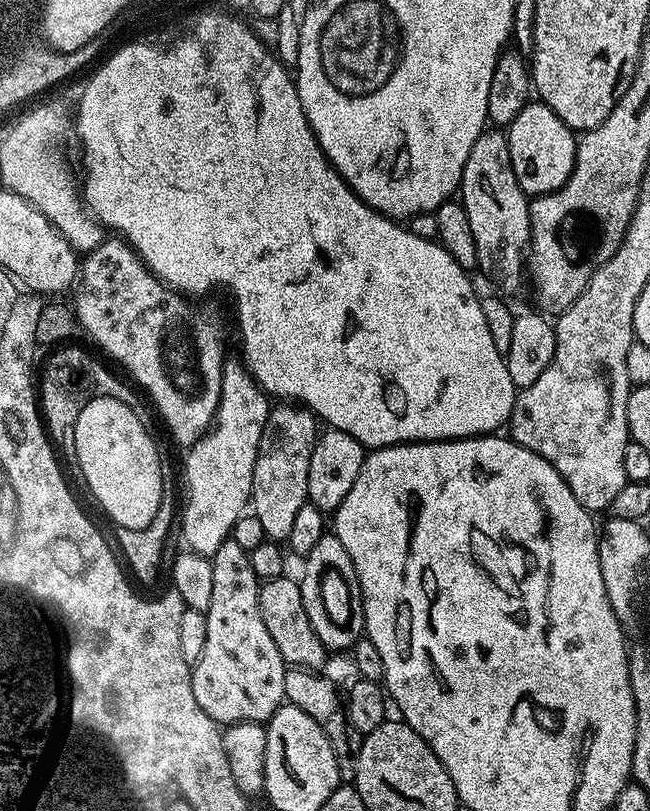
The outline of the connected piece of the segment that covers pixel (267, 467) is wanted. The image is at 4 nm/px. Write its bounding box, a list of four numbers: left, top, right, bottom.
[250,402,318,542]

